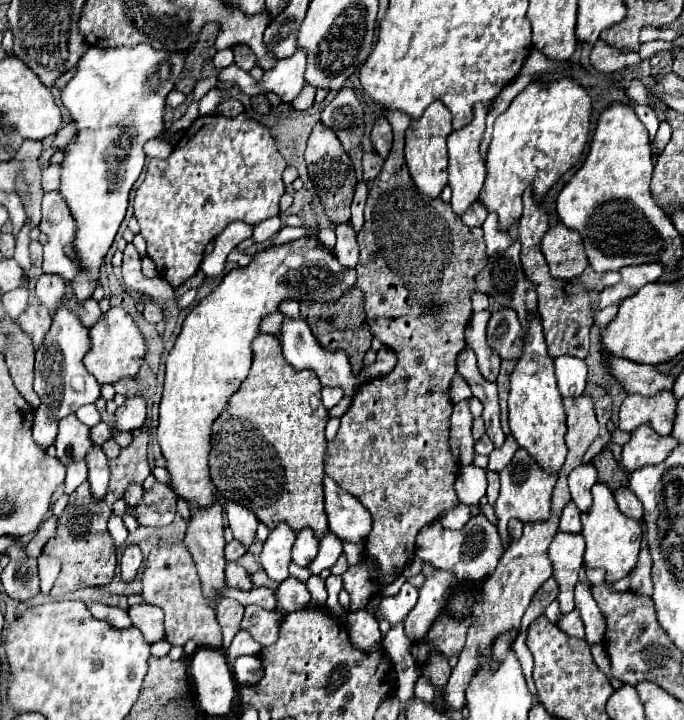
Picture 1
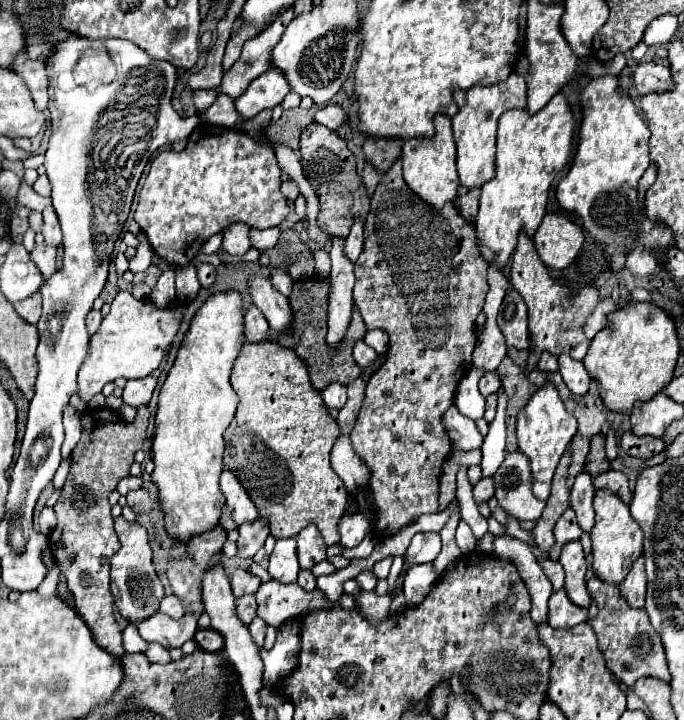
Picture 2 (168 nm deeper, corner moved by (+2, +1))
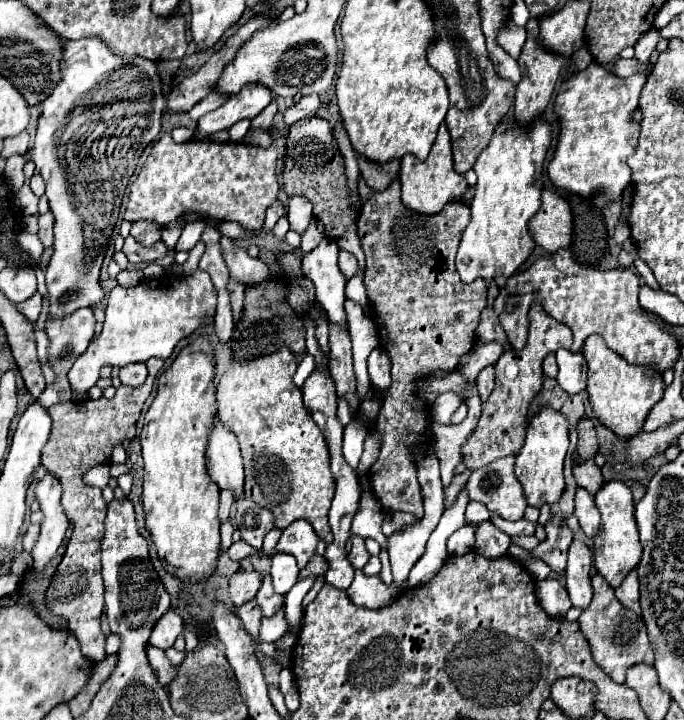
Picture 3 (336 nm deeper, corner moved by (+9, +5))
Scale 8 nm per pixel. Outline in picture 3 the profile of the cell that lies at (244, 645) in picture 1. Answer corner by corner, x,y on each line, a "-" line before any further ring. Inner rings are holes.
281,608
277,612
277,616
273,616
273,618
261,618
257,642
275,642
285,632
287,632
287,622
285,622
285,612

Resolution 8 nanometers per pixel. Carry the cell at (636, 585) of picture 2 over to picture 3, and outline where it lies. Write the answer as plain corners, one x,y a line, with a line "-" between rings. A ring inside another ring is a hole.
637,570
629,572
629,576
625,576
625,580
621,582
621,586
615,588
615,596
619,598
619,602
633,610
638,616
642,615
642,610
639,603
639,576

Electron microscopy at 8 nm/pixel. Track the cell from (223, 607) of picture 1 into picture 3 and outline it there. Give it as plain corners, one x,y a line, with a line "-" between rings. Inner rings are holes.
249,600
243,606
239,606
237,608
237,616
245,624
245,628
253,634
253,640
255,640
257,638
257,630
259,630
259,620
263,616
261,610
259,610
259,606
257,606
257,602
255,600

